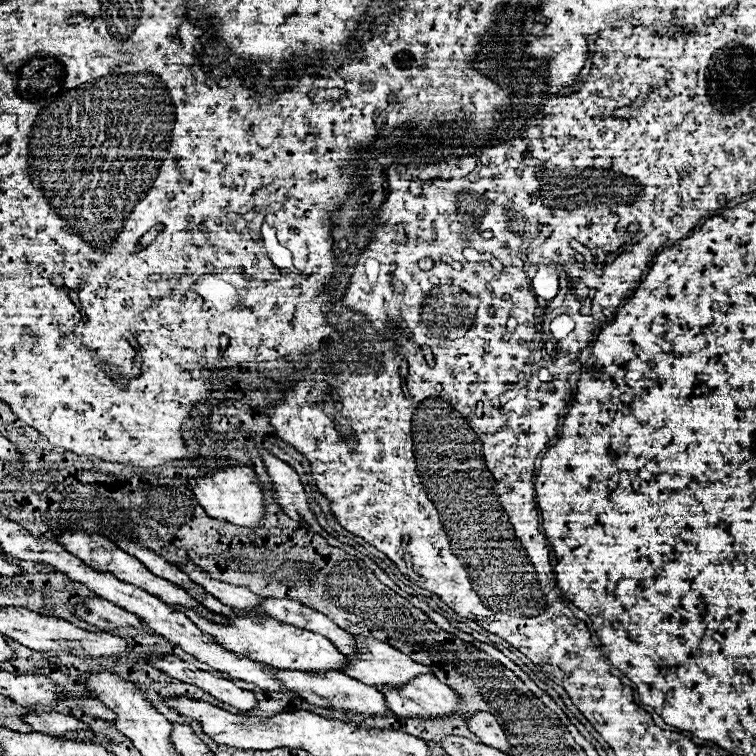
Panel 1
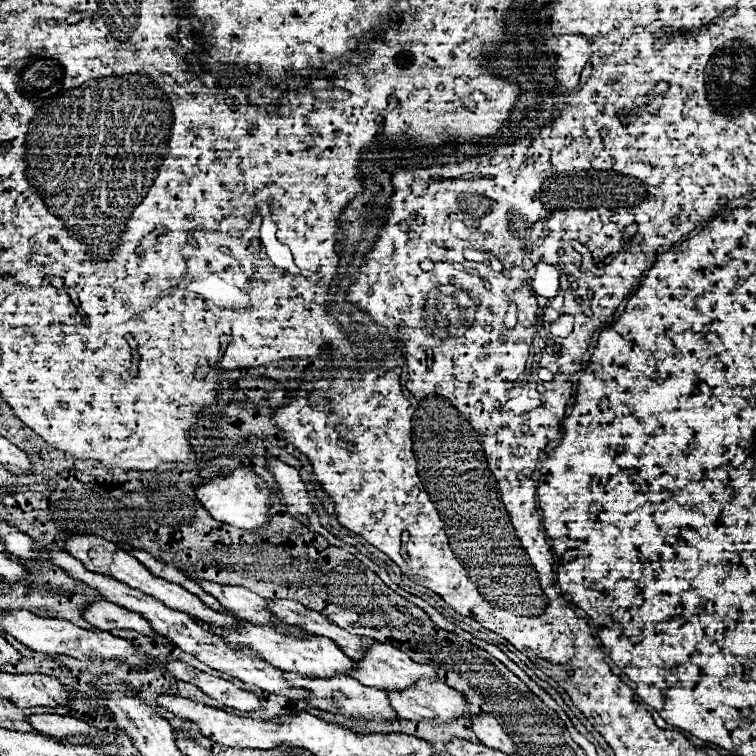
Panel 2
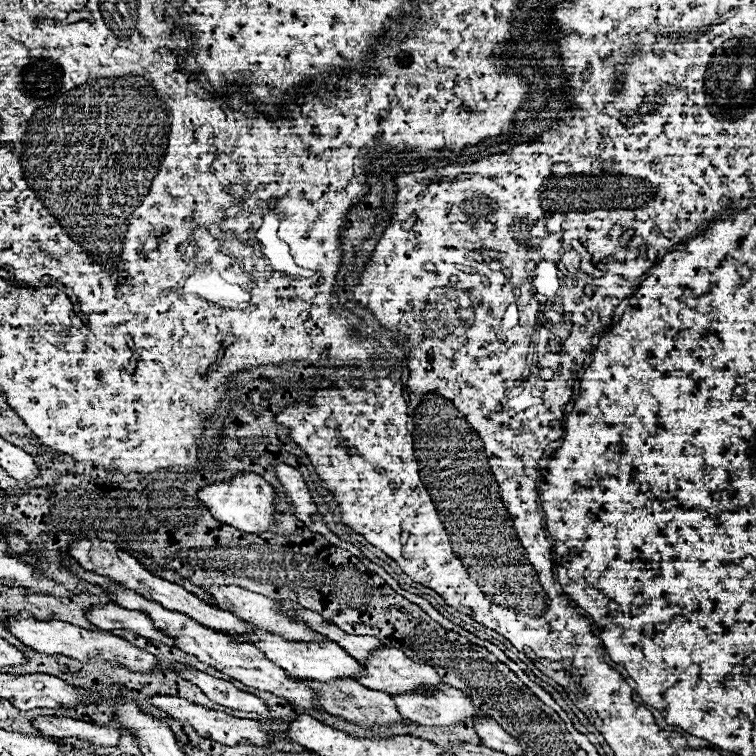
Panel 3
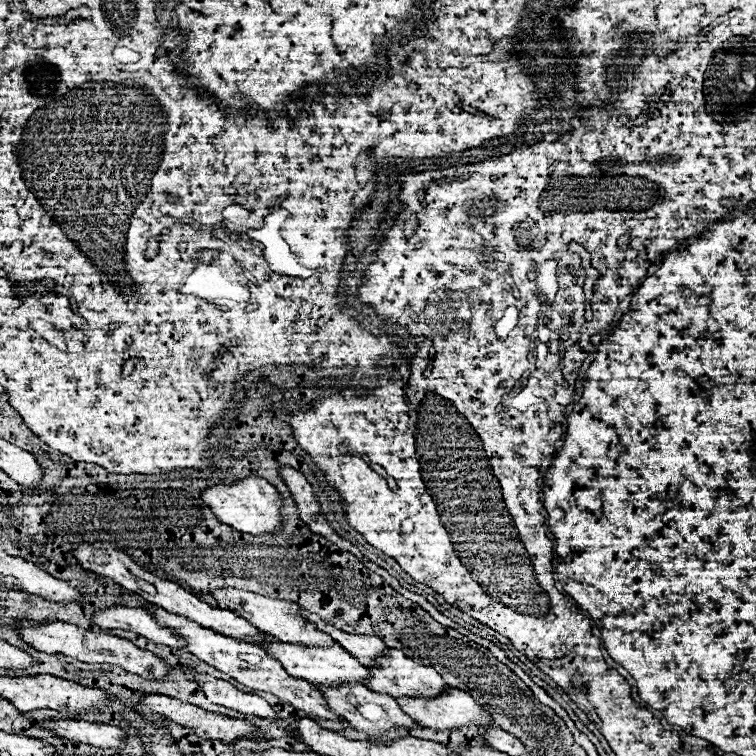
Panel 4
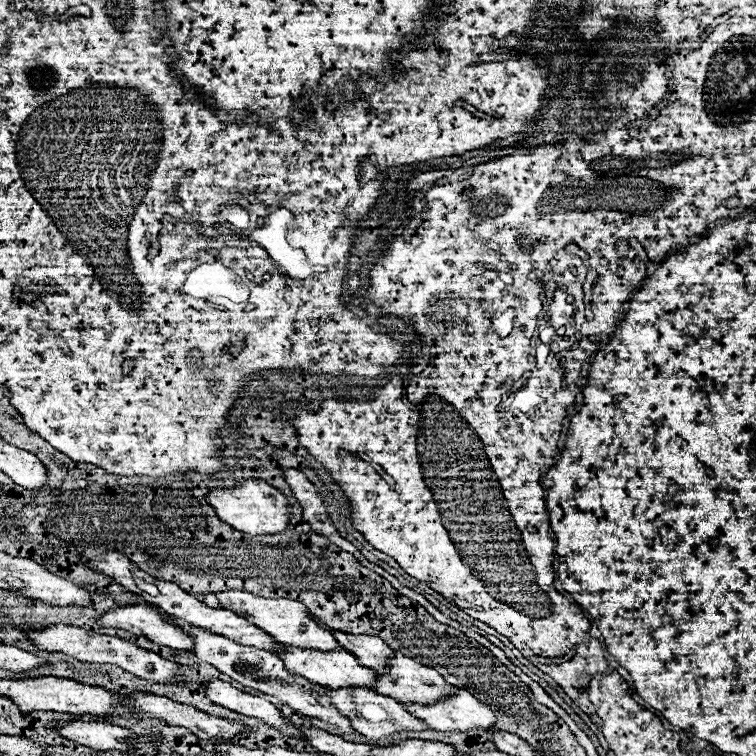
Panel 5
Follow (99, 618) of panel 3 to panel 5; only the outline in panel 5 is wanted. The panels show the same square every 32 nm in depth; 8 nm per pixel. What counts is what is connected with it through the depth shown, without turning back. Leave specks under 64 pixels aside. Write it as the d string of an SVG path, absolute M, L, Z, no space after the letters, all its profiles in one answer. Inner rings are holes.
M142 602L136 606L114 608L100 616L100 626L124 628L136 636L146 636L148 640L168 646L174 650L192 650L194 640L180 626L166 622L156 606Z

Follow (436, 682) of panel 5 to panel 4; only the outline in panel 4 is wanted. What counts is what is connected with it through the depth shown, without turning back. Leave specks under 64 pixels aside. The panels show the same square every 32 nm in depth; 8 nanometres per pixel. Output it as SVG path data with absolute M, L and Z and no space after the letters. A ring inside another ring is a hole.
M394 648L380 658L378 666L370 666L370 670L372 670L372 678L366 682L366 686L372 686L372 690L380 690L382 694L388 694L392 698L432 700L432 698L442 696L448 690L442 676L434 668L418 664L412 658L404 656L400 650L394 650Z

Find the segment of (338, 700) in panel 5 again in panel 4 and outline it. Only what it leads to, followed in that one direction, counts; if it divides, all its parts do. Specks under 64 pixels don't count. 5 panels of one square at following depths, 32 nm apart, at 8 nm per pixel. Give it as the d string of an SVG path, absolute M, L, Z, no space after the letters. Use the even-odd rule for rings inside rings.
M320 684L320 690L324 690L324 696L328 698L328 706L332 706L336 714L342 714L342 718L346 718L356 730L366 732L370 738L380 738L384 732L392 732L398 728L408 728L408 730L422 728L416 720L412 720L408 714L402 712L402 708L392 696L374 692L362 684L344 684L344 686L322 686Z

